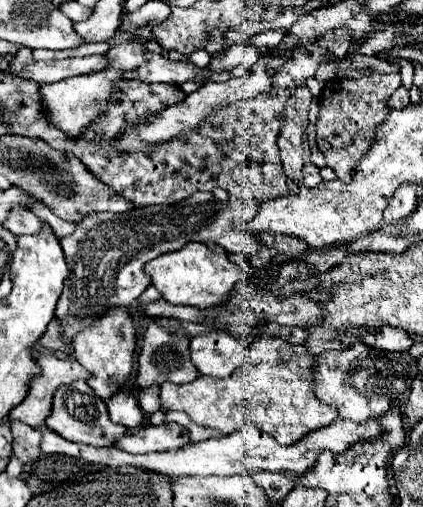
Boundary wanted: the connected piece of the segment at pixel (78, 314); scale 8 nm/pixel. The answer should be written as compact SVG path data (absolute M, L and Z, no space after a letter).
M197 191L175 205L151 205L131 209L127 213L91 213L77 223L75 233L61 237L61 247L67 257L69 277L65 281L63 295L57 303L55 315L61 323L93 323L109 305L131 305L149 285L143 265L163 253L177 251L189 241L215 243L227 253L257 255L259 237L245 225L241 229L235 223L243 223L241 217L229 207L229 203L217 201L211 193Z

